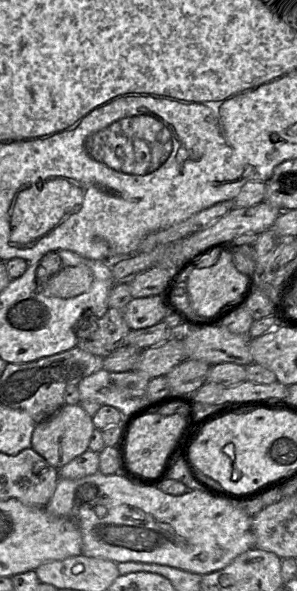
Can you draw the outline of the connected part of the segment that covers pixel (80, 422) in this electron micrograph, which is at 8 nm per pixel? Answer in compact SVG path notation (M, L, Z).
M64 404L51 417L36 424L32 433L31 448L42 456L48 464L60 469L88 450L94 429L92 417L83 410L80 404Z

